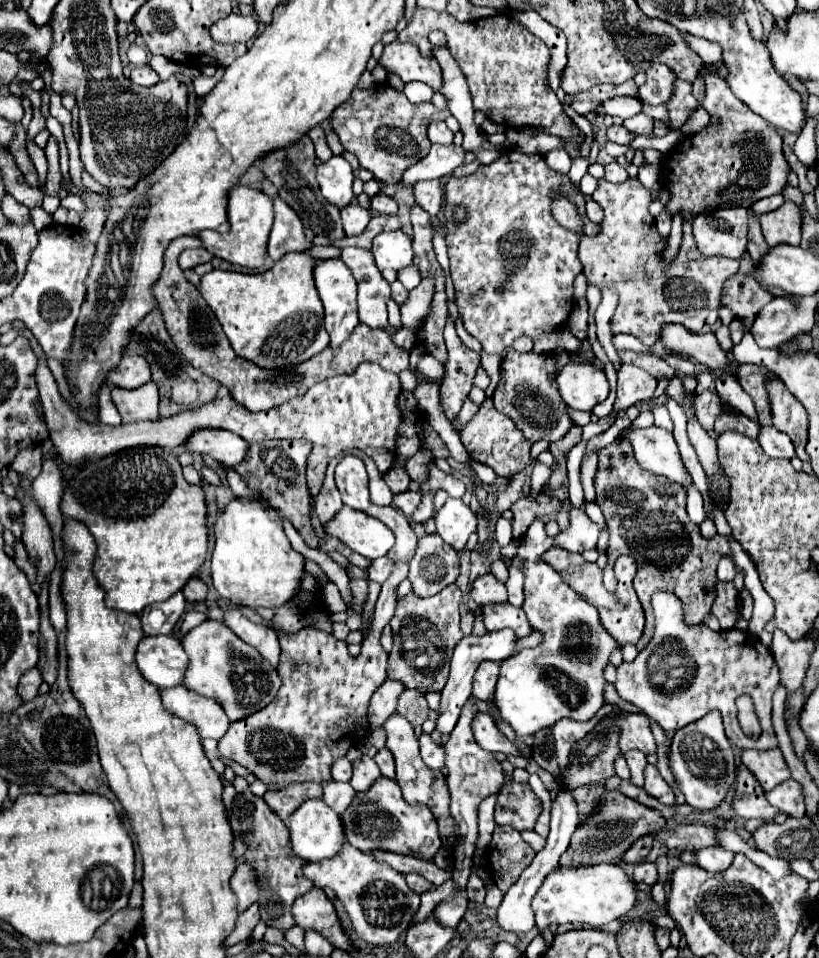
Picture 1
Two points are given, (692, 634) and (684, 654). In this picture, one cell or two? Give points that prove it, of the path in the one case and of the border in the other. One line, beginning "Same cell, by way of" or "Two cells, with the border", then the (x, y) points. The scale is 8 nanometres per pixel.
Same cell, by way of (690, 646)

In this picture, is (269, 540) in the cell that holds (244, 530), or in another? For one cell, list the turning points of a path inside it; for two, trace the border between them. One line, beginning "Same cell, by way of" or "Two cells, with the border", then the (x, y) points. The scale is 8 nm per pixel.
Same cell, by way of (257, 535)

